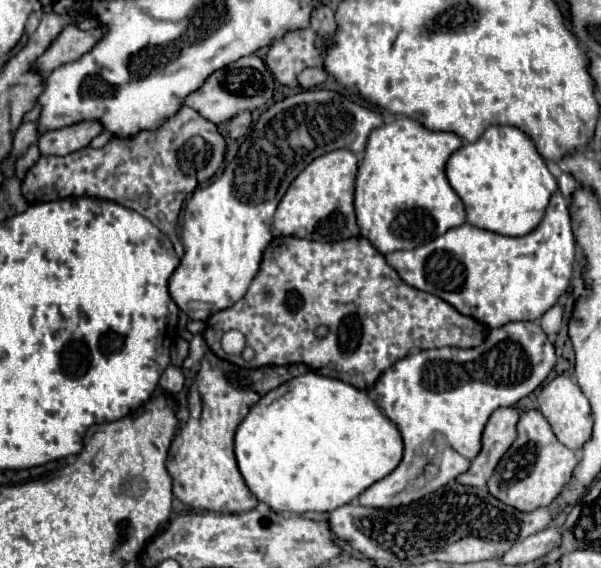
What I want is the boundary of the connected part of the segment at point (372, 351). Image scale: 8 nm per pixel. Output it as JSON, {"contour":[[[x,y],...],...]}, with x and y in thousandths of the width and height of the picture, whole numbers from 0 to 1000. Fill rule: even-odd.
{"contour":[[[463,417],[463,421],[456,421],[456,424],[443,435],[443,442],[439,442],[439,456],[436,456],[436,463],[433,463],[433,477],[429,477],[426,491],[419,495],[419,502],[416,502],[413,516],[406,519],[406,526],[396,530],[396,533],[389,533],[389,537],[379,540],[379,544],[369,544],[369,548],[356,551],[356,555],[343,565],[343,576],[339,576],[339,597],[343,597],[346,611],[349,611],[363,629],[379,632],[379,636],[386,636],[386,639],[393,639],[393,643],[399,643],[399,646],[409,646],[409,643],[413,643],[413,646],[423,646],[423,650],[426,650],[426,646],[439,646],[439,643],[506,639],[506,643],[512,643],[519,653],[526,653],[526,657],[532,657],[532,660],[566,667],[566,671],[582,674],[582,678],[589,678],[589,681],[596,681],[596,685],[602,685],[602,688],[612,688],[612,685],[626,674],[626,667],[636,660],[636,653],[642,653],[646,646],[652,646],[652,639],[659,639],[666,629],[676,629],[686,614],[725,614],[725,611],[742,611],[742,607],[745,607],[745,611],[775,611],[775,614],[779,614],[779,611],[795,611],[795,607],[805,600],[809,586],[812,586],[812,579],[809,579],[805,572],[799,576],[795,565],[789,565],[785,558],[775,558],[775,555],[762,551],[752,537],[745,537],[745,533],[735,530],[732,523],[715,519],[715,516],[705,516],[705,512],[689,509],[689,505],[682,505],[679,498],[672,498],[672,495],[666,491],[666,484],[659,481],[659,474],[652,474],[652,470],[642,463],[642,452],[639,452],[632,442],[626,442],[626,435],[619,435],[619,428],[616,428],[612,421],[606,421],[606,417],[602,417],[602,421],[599,421],[599,417],[586,417],[586,421],[576,421],[576,424],[569,424],[569,428],[556,428],[556,431],[549,431],[549,428],[532,428],[532,424],[512,424],[512,421],[496,421],[496,417]],[[529,572],[546,572],[546,576],[549,576],[549,586],[546,586],[539,597],[529,597],[529,593],[522,590],[522,579],[526,579]],[[383,579],[396,579],[396,583],[409,593],[409,604],[426,618],[426,629],[423,629],[416,639],[406,639],[403,629],[383,629],[379,621],[369,618],[366,597],[369,597],[369,590],[373,590],[376,583],[383,583]]]}

